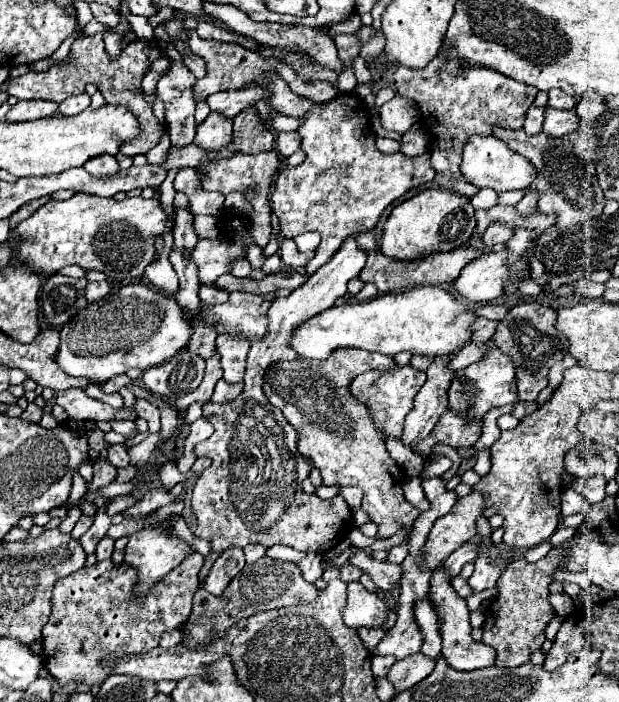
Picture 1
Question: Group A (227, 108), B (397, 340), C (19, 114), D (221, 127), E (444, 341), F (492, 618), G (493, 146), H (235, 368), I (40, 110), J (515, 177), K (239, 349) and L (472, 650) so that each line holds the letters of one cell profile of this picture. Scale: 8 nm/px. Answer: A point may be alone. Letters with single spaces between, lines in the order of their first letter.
A
B E
C I
D
F
G J
H K
L

